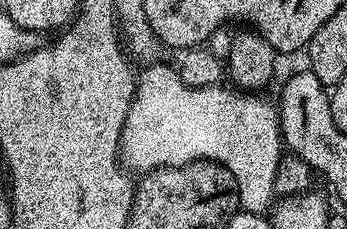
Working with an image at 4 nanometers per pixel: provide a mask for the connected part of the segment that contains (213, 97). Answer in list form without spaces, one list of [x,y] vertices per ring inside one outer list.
[[[152,63],[145,71],[139,72],[136,80],[136,96],[132,98],[130,109],[126,113],[126,121],[122,125],[122,133],[120,134],[120,158],[125,168],[131,169],[133,172],[147,173],[155,171],[157,167],[177,167],[178,165],[186,165],[193,163],[195,159],[208,159],[212,163],[221,163],[226,169],[230,169],[230,173],[236,182],[238,189],[238,197],[240,198],[240,207],[245,211],[255,211],[257,213],[267,212],[267,207],[274,202],[272,190],[274,189],[274,177],[278,173],[278,165],[280,164],[280,156],[282,154],[282,140],[280,137],[280,111],[277,106],[264,99],[260,99],[260,95],[251,92],[242,92],[237,88],[225,85],[213,85],[211,87],[191,87],[182,81],[179,70],[175,66],[172,67],[168,63]]]

